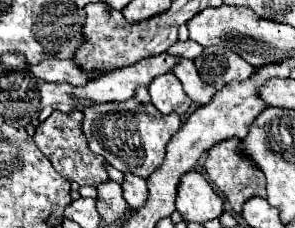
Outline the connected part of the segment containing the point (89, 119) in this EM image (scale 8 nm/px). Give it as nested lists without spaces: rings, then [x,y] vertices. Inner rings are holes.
[[[136,98],[126,102],[106,102],[92,108],[82,108],[82,132],[94,154],[106,158],[110,166],[120,172],[130,172],[148,178],[164,160],[166,144],[180,130],[182,120],[178,114],[160,114],[152,104],[140,104]]]

